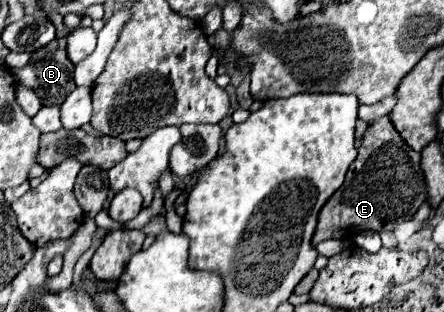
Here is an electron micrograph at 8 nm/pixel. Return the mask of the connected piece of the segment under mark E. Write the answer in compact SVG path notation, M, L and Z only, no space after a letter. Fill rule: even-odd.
M384 115L370 123L362 137L358 157L348 169L344 185L320 211L312 245L318 245L326 239L344 241L362 231L392 231L402 221L412 219L424 201L426 183L420 171L420 153L406 145L388 115Z

